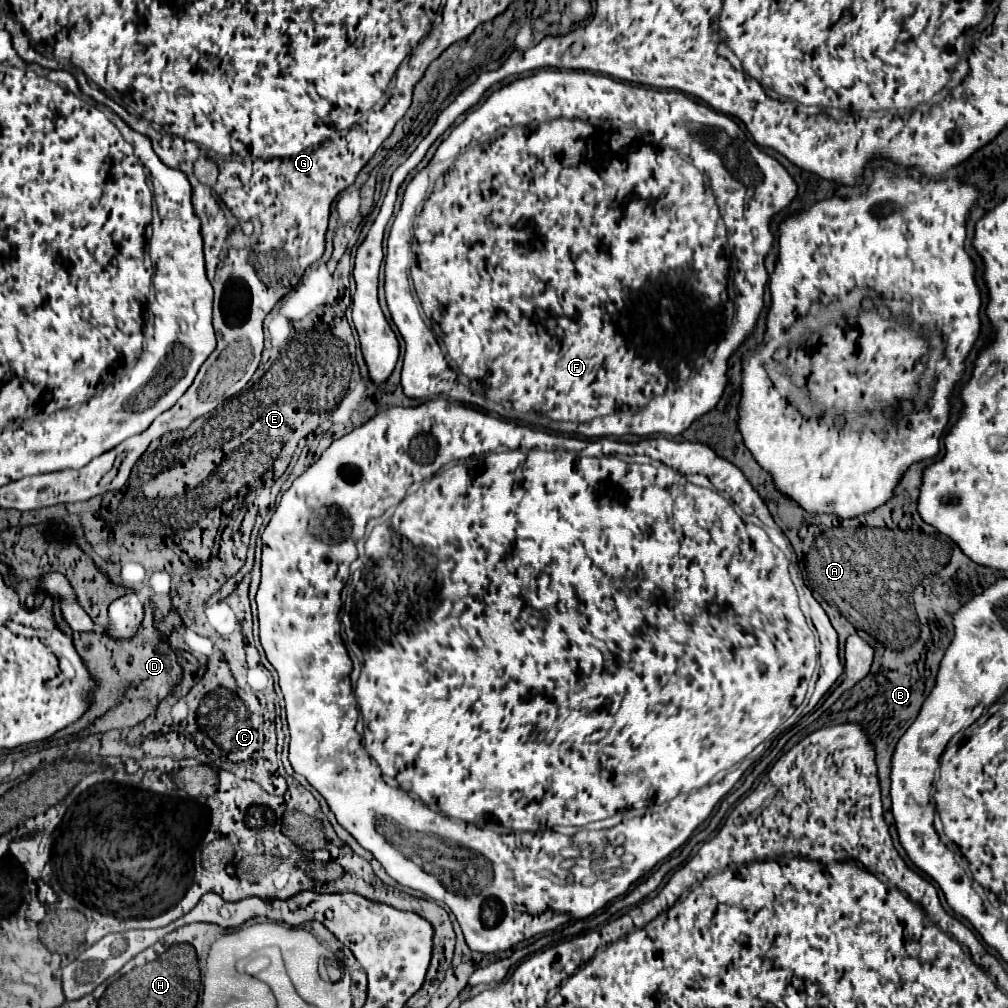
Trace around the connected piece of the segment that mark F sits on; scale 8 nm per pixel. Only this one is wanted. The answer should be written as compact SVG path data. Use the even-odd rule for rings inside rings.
M538 70L538 72L536 72L536 74L530 74L530 76L526 76L526 78L518 78L518 80L514 80L514 82L508 82L508 84L504 84L504 86L502 86L502 88L500 88L500 90L496 90L496 92L492 92L492 94L490 94L490 96L488 96L488 98L486 98L486 102L484 102L484 104L482 104L482 106L478 106L478 108L476 108L476 110L472 110L472 112L470 112L470 114L468 114L468 116L466 116L466 120L464 120L464 122L460 122L460 124L458 124L458 126L454 126L454 128L452 128L452 132L450 132L450 136L448 136L448 138L446 138L446 140L442 140L442 142L440 142L440 146L438 146L438 150L436 150L436 152L434 152L434 156L432 156L432 160L430 160L430 164L428 164L428 166L426 166L426 168L422 168L422 170L420 170L420 172L418 172L418 174L416 174L416 176L414 176L414 178L412 178L412 180L410 180L410 182L408 182L408 186L406 186L406 192L404 192L404 204L402 204L402 206L400 206L400 212L398 212L398 214L396 214L396 220L394 220L394 224L392 224L392 230L390 230L390 236L388 236L388 254L386 254L386 258L385 258L385 284L384 284L384 290L385 290L385 296L386 296L386 302L388 302L388 310L390 310L390 316L392 316L392 320L394 320L394 324L396 324L396 328L398 328L398 330L400 330L400 334L402 334L402 338L404 338L404 342L406 342L406 354L404 354L404 368L402 368L402 388L404 388L404 394L406 394L406 396L408 396L408 398L434 398L434 396L446 396L446 398L450 398L450 400L454 400L454 402L464 402L464 404L474 404L474 406L478 406L478 408L482 408L482 410L488 410L488 412L500 412L500 416L506 416L506 418L512 418L512 410L514 410L514 412L518 412L518 414L538 414L538 416L546 416L546 418L548 418L548 420L552 420L552 422L576 422L576 424L588 424L588 422L594 422L594 420L596 420L596 419L597 419L597 426L600 426L600 422L598 422L598 420L600 420L600 418L606 418L606 430L604 430L604 432L594 432L594 436L600 436L600 437L601 437L601 436L628 436L628 434L634 434L634 436L640 436L640 438L646 438L646 436L652 436L652 434L668 434L668 436L678 436L678 434L682 434L682 432L684 432L684 430L688 430L688 428L690 428L690 424L692 424L692 422L694 422L694 420L698 420L698 418L700 418L700 416L704 416L704 414L706 414L706 412L708 412L708 410L714 410L714 408L716 408L716 402L718 402L718 400L720 400L720 398L722 398L722 394L724 394L724 390L726 390L726 386L728 386L728 360L730 360L730 356L732 356L732 354L734 354L734 352L736 352L736 350L738 350L738 348L740 348L740 346L742 346L742 344L744 344L744 342L746 342L746 338L748 338L748 336L752 336L752 332L754 332L754 328L756 328L756 322L758 322L758 318L760 318L760 314L762 314L762 308L764 308L764 306L760 306L760 304L764 304L764 290L766 290L766 285L767 285L767 284L768 284L768 282L760 282L760 274L764 274L764 270L760 270L760 254L756 254L756 224L758 224L758 218L759 218L759 217L761 217L761 216L762 216L762 218L763 218L763 219L764 219L764 222L772 222L772 217L771 217L771 218L770 218L770 216L769 216L769 215L770 215L770 214L769 214L769 213L774 213L774 214L776 214L776 213L777 213L777 214L778 214L778 213L779 213L779 212L781 212L781 211L782 211L782 210L783 210L783 209L785 209L785 208L788 208L788 204L792 204L792 200L794 200L794 198L796 198L796 194L798 194L798 186L796 186L796 182L794 182L794 180L792 180L792 178L790 178L790 174L788 174L788 172L786 172L786 168L784 168L784 166L782 166L782 164L780 164L780 162L778 162L778 160L774 160L774 158L772 158L772 156L768 156L768 154L766 154L766 152L762 152L762 150L760 150L760 148L758 148L758 146L756 146L756 144L754 144L754 142L752 142L752 140L750 140L750 138L748 138L748 136L746 136L746 134L744 134L744 132L732 132L732 128L740 128L740 126L738 126L738 124L736 124L736 122L734 122L734 120L732 120L732 118L728 118L728 116L724 116L724 114L720 114L720 112L714 112L714 110L712 110L712 108L708 108L708 106L704 106L704 104L698 104L698 102L694 102L694 100L692 100L692 98L688 98L688 95L687 95L687 94L684 94L684 93L683 93L683 92L680 92L680 91L677 91L677 90L656 90L656 88L644 88L644 86L632 86L632 84L629 84L629 83L627 83L627 82L624 82L624 81L621 81L621 80L618 80L618 79L616 79L616 78L612 78L612 76L608 76L608 75L604 75L604 74L592 74L592 72L566 72L566 70ZM641 131L644 131L644 132L647 132L647 133L648 133L648 134L651 134L651 135L652 135L652 138L654 138L654 140L656 140L656 142L662 142L662 144L666 144L666 146L656 146L656 142L648 142L648 140L646 140L646 136L642 136L642 134L640 134L640 133L641 133ZM733 250L734 250L734 254L736 254L736 260L738 260L738 262L739 262L739 263L737 263L737 264L738 264L738 266L740 266L740 274L736 274L736 276L733 276L733 287L734 287L734 289L735 289L735 291L736 291L736 304L734 304L734 300L732 300L732 296L730 296L730 262L726 262L726 260L728 260L728 256L730 256L730 251L733 251ZM438 338L442 338L442 340L444 340L444 344L446 344L446 352L448 352L448 356L450 356L450 360L452 360L452 362L454 362L454 364L450 364L450 362L448 362L448 360L446 360L446 356L444 356L444 352L442 352L442 348L440 348L440 344L438 344ZM458 370L460 370L460 372L462 372L462 374L464 374L464 376L466 376L466 380L460 380L460 378L458 378Z

